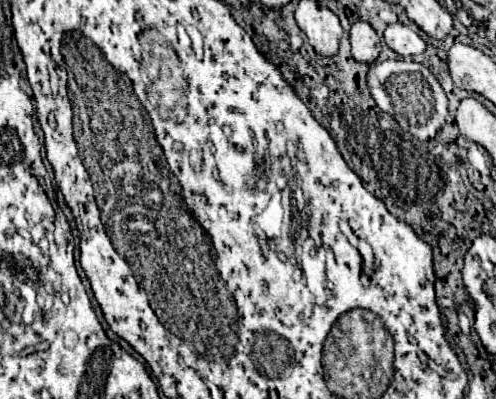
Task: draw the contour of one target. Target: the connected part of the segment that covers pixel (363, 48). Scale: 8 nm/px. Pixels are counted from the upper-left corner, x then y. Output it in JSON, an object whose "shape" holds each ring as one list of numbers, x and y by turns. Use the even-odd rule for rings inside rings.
{"shape":[[358,20,358,22,352,24,352,28,350,28,350,44,352,44,352,58,356,62,374,64,378,60,380,38,376,36,374,28,368,22]]}

